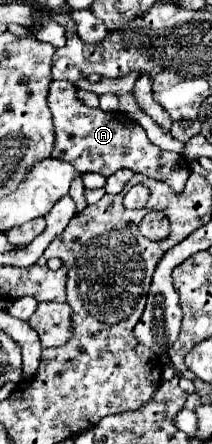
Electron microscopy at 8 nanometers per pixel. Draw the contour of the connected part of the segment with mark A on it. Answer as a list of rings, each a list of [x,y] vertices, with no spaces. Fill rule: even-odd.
[[[53,80],[49,84],[47,104],[55,124],[55,148],[53,158],[73,164],[79,174],[97,172],[111,176],[121,168],[131,168],[149,178],[169,184],[175,192],[183,192],[191,174],[187,160],[181,154],[163,152],[149,142],[145,130],[123,112],[103,112],[99,108],[87,108],[77,100],[77,88],[65,80]]]

